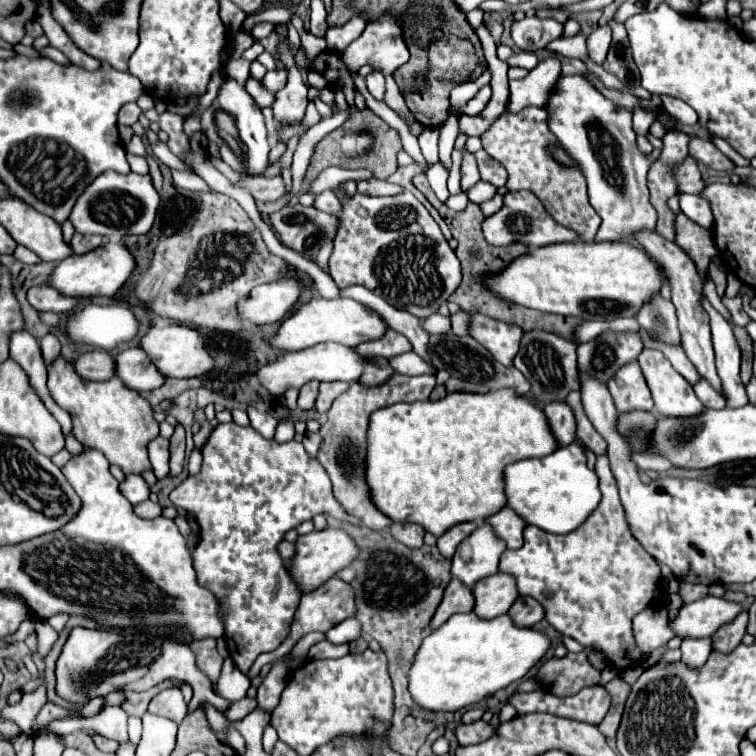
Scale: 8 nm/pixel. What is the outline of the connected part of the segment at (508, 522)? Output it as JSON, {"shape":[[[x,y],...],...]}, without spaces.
{"shape":[[[504,507],[504,509],[498,511],[496,515],[488,517],[486,521],[492,523],[496,535],[506,541],[508,549],[518,549],[518,547],[522,547],[522,531],[524,531],[524,527],[526,527],[528,523],[526,523],[514,509]]]}

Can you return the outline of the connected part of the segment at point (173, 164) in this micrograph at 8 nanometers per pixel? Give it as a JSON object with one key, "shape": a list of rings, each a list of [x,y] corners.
{"shape":[[[156,141],[152,143],[152,153],[154,157],[158,157],[164,165],[168,165],[170,169],[182,169],[182,171],[190,171],[184,163],[180,163],[180,159],[168,149],[168,145],[164,141]]]}

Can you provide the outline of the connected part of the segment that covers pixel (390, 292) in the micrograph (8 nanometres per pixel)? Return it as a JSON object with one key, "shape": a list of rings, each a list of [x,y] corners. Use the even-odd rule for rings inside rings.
{"shape":[[[404,191],[398,197],[366,197],[360,193],[354,193],[352,197],[338,193],[338,197],[344,211],[338,235],[334,237],[334,251],[330,255],[330,276],[337,286],[342,289],[355,284],[363,285],[374,293],[380,293],[390,305],[404,305],[408,313],[420,319],[436,313],[460,285],[462,269],[428,209],[410,191]]]}

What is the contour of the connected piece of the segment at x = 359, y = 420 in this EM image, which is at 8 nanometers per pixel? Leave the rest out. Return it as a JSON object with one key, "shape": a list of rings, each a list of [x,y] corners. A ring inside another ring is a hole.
{"shape":[[[394,373],[388,381],[374,387],[364,387],[362,383],[350,383],[348,391],[344,391],[326,413],[326,423],[320,427],[322,447],[318,451],[318,461],[330,475],[330,481],[334,485],[334,497],[344,507],[344,511],[352,517],[358,517],[370,529],[386,529],[392,525],[392,521],[370,499],[370,487],[366,483],[366,463],[364,463],[368,445],[366,445],[366,435],[360,433],[366,431],[368,417],[378,407],[394,405],[394,403],[428,401],[434,387],[436,387],[434,375],[408,377],[398,373]]]}

